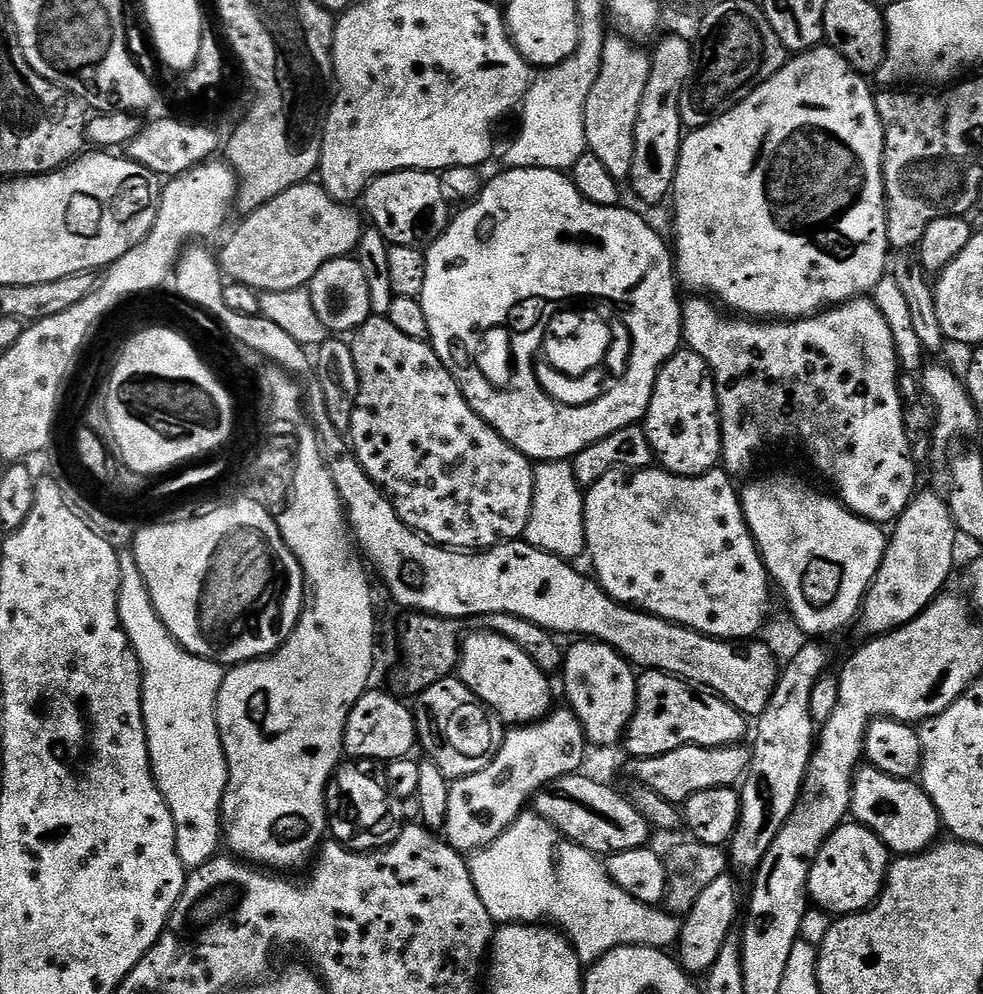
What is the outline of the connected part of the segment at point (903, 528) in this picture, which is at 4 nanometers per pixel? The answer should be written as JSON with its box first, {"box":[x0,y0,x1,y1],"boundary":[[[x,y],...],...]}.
{"box":[858,492,956,637],"boundary":[[[922,492],[913,495],[900,519],[895,521],[891,529],[893,532],[887,537],[878,574],[868,587],[858,617],[858,624],[864,627],[865,637],[883,636],[885,632],[909,624],[945,591],[944,583],[952,572],[952,559],[956,556],[956,523],[943,495]]]}

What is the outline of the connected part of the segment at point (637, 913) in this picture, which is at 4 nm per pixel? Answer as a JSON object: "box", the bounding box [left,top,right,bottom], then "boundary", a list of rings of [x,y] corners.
{"box":[468,811,679,962],"boundary":[[[525,811],[512,825],[495,840],[478,852],[471,853],[468,869],[482,898],[482,906],[490,918],[500,926],[505,924],[540,924],[547,922],[567,936],[569,944],[582,962],[601,960],[606,953],[627,944],[643,944],[650,948],[668,950],[679,941],[679,915],[673,915],[660,906],[638,902],[622,886],[618,886],[608,876],[608,869],[598,861],[597,853],[587,852],[573,840],[567,840],[550,822],[537,816],[535,811]]]}

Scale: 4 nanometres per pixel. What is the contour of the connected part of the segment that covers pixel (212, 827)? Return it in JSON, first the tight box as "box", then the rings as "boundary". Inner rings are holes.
{"box":[118,550,228,869],"boundary":[[[128,550],[120,552],[118,614],[120,625],[128,635],[136,661],[140,664],[140,701],[148,739],[148,760],[152,764],[154,782],[174,818],[178,858],[182,858],[185,869],[200,868],[217,855],[216,847],[222,844],[220,807],[228,785],[228,759],[220,741],[220,727],[216,725],[216,699],[224,681],[225,669],[212,660],[204,660],[188,652],[169,634],[162,618],[158,618],[154,610],[146,582]]]}

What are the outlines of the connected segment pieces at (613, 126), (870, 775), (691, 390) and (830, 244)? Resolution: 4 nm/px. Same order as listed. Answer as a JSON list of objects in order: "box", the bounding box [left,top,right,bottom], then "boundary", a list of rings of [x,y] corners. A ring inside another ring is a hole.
[{"box":[584,35,652,182],"boundary":[[[609,35],[604,41],[602,66],[586,98],[584,125],[588,143],[587,151],[593,152],[599,158],[602,166],[610,170],[615,180],[624,182],[631,177],[634,166],[636,123],[642,104],[642,94],[646,92],[646,82],[650,82],[652,58],[647,51],[644,53],[636,45],[639,43],[623,35],[615,35]]]},{"box":[850,766,942,856],"boundary":[[[861,766],[853,775],[850,816],[855,823],[865,824],[884,843],[889,853],[900,856],[919,854],[931,848],[937,843],[939,836],[936,835],[942,832],[934,802],[915,779],[894,778],[871,766]]]},{"box":[642,350,722,476],"boundary":[[[681,350],[673,354],[661,366],[642,427],[648,435],[653,453],[658,457],[659,467],[666,472],[673,472],[676,476],[703,476],[721,463],[722,438],[720,437],[720,411],[716,397],[716,383],[712,380],[712,371],[708,369],[708,364],[698,353]]]},{"box":[670,46,890,322],"boundary":[[[827,46],[811,48],[809,52],[785,59],[782,67],[746,99],[738,102],[738,106],[706,126],[691,129],[681,139],[670,205],[676,211],[674,267],[679,283],[683,287],[685,284],[692,291],[689,293],[703,294],[719,302],[729,313],[739,314],[744,318],[767,318],[775,322],[814,316],[823,309],[844,304],[847,300],[867,297],[871,288],[879,286],[883,276],[885,279],[890,268],[890,245],[888,205],[884,203],[884,131],[878,118],[873,85],[868,85],[864,80],[867,79],[853,70],[846,58],[842,58],[842,54]]]}]

